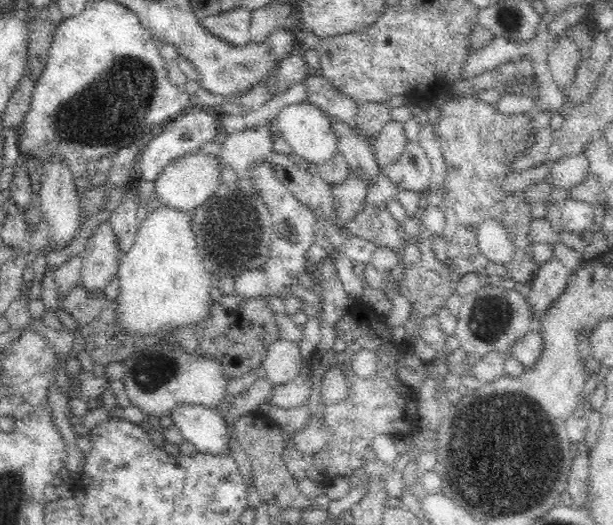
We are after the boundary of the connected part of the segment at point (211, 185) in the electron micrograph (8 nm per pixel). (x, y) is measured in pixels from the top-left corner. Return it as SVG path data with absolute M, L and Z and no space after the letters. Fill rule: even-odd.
M204 151L185 155L169 163L153 181L157 199L164 207L191 214L193 210L204 205L217 191L221 183L219 176L221 167L223 167L221 159L216 161Z

